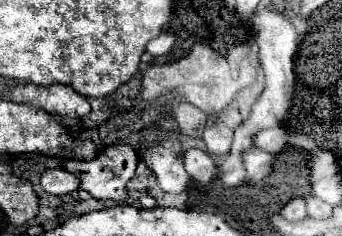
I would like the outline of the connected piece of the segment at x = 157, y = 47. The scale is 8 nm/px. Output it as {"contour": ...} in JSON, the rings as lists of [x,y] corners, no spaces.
{"contour":[[[163,32],[163,34],[159,34],[155,40],[151,40],[147,44],[147,52],[151,52],[153,56],[163,56],[173,48],[173,44],[175,44],[175,36]]]}

